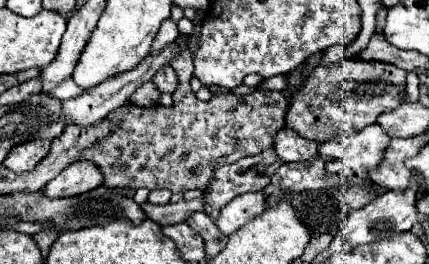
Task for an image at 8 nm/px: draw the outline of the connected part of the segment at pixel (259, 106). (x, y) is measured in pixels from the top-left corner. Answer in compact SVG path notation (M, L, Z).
M188 45L182 47L172 67L180 81L172 107L124 105L114 113L114 117L120 115L118 131L84 151L84 159L104 171L104 185L170 189L172 193L206 189L218 167L272 147L274 135L284 127L286 99L280 91L254 91L250 95L220 93L210 101L200 101L190 89L194 65Z

